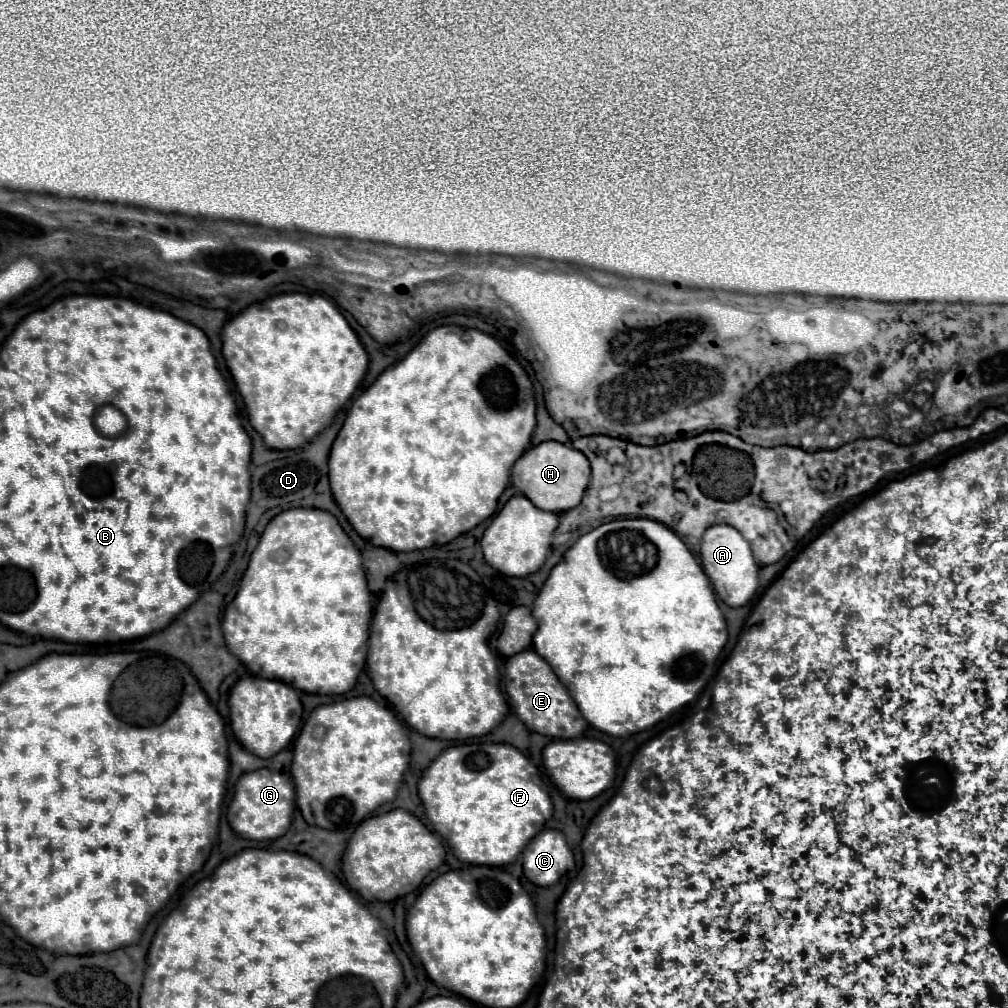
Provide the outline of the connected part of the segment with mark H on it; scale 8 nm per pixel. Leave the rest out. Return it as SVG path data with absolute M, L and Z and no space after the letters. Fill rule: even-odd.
M544 441L528 449L512 467L514 487L532 503L536 503L536 507L552 513L574 509L582 501L588 481L590 481L590 463L586 455L558 441Z

